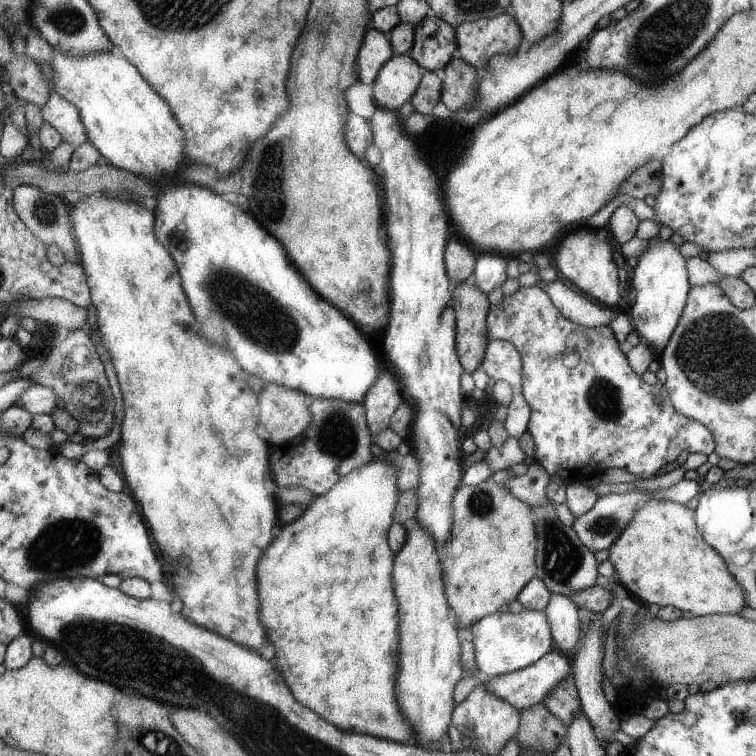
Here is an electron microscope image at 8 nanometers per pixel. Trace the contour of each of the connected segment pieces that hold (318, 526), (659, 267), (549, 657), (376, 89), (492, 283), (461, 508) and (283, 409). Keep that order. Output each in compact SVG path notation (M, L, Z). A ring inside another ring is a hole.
M372 459L363 468L354 469L343 477L327 493L321 494L306 508L306 512L296 520L282 528L282 534L276 538L272 546L268 546L268 554L264 554L264 562L260 562L260 594L264 594L264 626L268 626L268 638L272 638L272 646L276 648L276 668L284 678L288 678L288 686L292 686L292 694L304 702L304 706L312 706L316 714L324 714L328 722L336 722L342 730L356 730L356 734L370 734L384 740L397 743L415 744L416 732L410 724L402 708L396 704L394 686L398 678L398 603L394 596L392 584L393 558L395 555L388 542L389 530L395 522L395 510L399 502L397 466L384 459Z
M659 236L647 242L647 249L639 256L637 266L632 270L632 286L636 290L636 298L631 305L629 320L644 340L655 348L656 357L666 349L674 334L678 319L687 304L687 296L691 290L686 272L686 260L680 254L679 241L671 239L662 241Z
M554 650L546 653L534 665L491 678L485 682L485 686L493 695L510 703L522 712L523 709L529 709L536 703L542 703L544 697L547 697L547 694L551 693L552 689L558 689L560 685L566 684L573 676L574 668L569 656Z
M410 53L393 55L379 70L373 84L373 97L378 107L391 111L402 108L415 96L427 70Z
M478 254L471 281L485 293L500 288L506 282L506 264L509 259L498 254Z
M482 481L477 485L461 486L454 496L453 506L454 528L450 542L440 552L442 575L451 616L460 628L470 628L475 622L498 612L504 604L517 600L528 581L536 577L538 532L531 506L516 498L506 484Z
M264 382L260 394L260 424L268 430L268 444L280 446L293 442L312 422L312 395L276 383Z

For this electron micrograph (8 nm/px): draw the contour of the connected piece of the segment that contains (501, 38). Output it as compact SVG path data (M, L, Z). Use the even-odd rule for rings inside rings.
M510 12L456 27L459 58L482 71L496 55L516 55L522 32Z

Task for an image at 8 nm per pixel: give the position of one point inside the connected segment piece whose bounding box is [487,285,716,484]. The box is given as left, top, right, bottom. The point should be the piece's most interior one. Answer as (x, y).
(590, 410)

